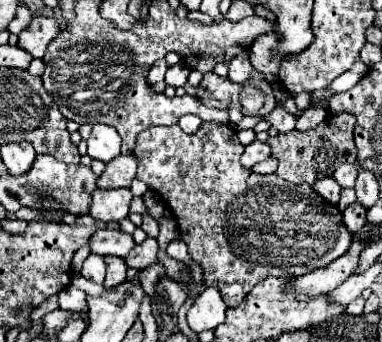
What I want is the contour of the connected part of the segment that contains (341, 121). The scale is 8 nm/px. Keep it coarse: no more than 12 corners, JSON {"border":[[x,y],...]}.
{"border":[[353,114],[267,140],[277,176],[313,184],[357,164]]}

